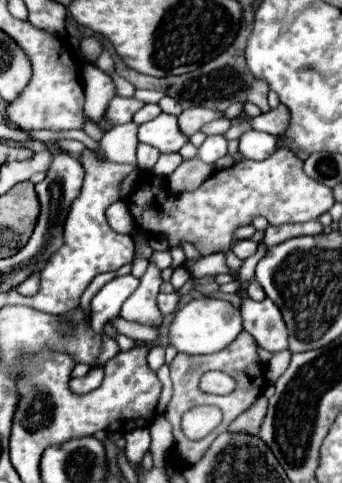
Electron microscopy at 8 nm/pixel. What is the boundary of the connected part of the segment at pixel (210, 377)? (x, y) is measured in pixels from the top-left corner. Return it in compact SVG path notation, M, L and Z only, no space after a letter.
M210 370L200 378L200 390L208 392L208 394L230 394L234 390L234 386L236 386L236 382L226 372Z

